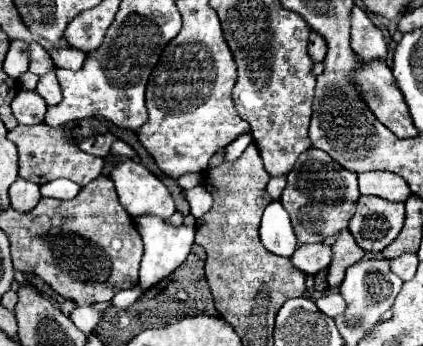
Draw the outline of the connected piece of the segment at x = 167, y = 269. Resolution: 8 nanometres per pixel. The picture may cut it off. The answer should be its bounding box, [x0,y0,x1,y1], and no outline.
[134,215,194,291]

